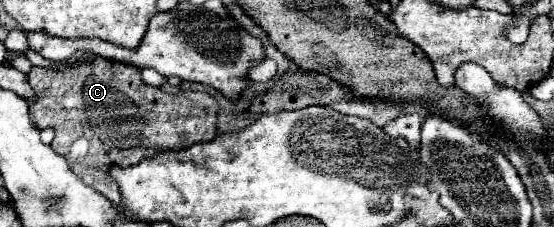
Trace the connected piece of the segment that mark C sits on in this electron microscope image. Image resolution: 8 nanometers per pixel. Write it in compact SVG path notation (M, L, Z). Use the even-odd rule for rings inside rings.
M99 55L93 57L91 61L83 61L63 69L31 67L31 71L27 73L27 81L35 91L35 99L27 99L33 127L55 129L55 139L51 143L51 149L67 159L71 171L79 175L79 179L83 179L87 185L91 185L95 191L115 201L117 205L121 203L121 197L115 181L107 177L107 165L115 163L127 167L159 151L159 147L185 149L191 143L211 141L217 131L217 103L207 93L191 90L180 90L177 95L165 93L159 87L151 87L143 83L141 71L137 67L115 63Z

